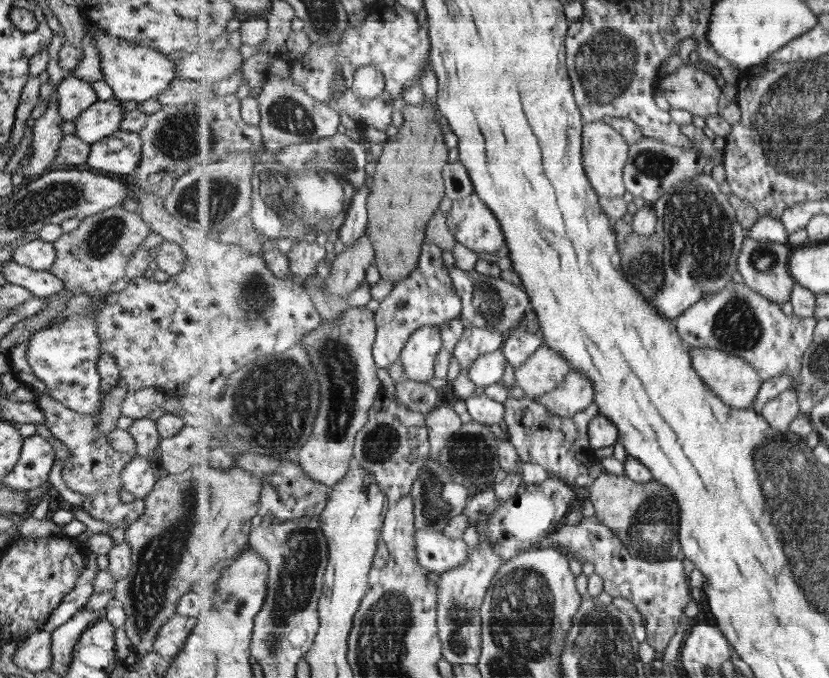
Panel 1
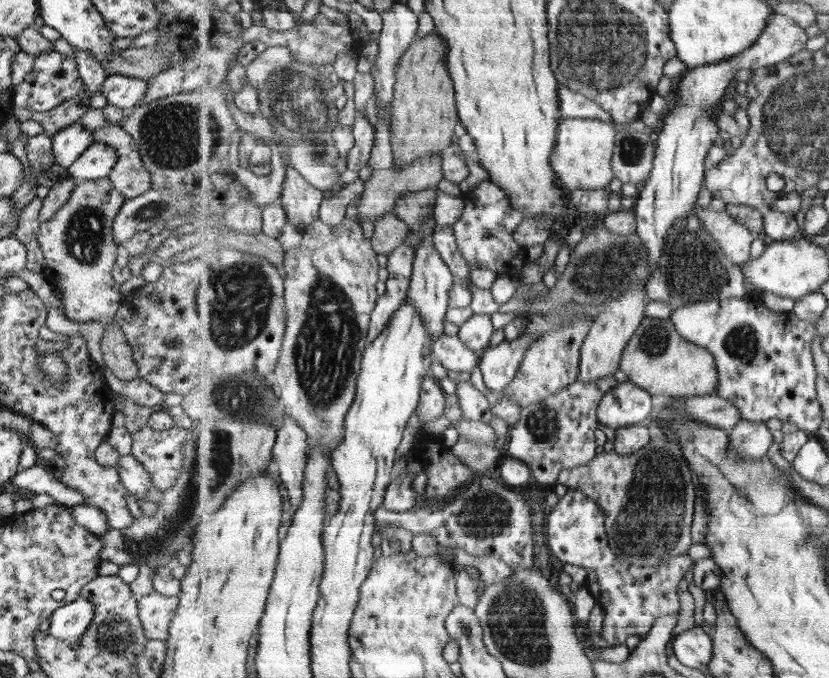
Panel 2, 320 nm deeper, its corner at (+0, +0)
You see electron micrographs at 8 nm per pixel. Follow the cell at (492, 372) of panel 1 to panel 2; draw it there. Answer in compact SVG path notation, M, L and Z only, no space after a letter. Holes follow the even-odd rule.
M443 334L432 345L433 356L438 358L442 366L450 373L473 372L475 366L479 367L481 353L471 350L458 336Z

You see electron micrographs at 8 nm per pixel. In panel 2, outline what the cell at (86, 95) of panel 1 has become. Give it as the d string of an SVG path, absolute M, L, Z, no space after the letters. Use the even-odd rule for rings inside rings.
M41 51L34 55L29 74L14 86L12 106L13 108L26 108L31 112L45 112L66 100L71 100L78 94L90 95L87 87L79 79L74 59L60 55L56 51Z

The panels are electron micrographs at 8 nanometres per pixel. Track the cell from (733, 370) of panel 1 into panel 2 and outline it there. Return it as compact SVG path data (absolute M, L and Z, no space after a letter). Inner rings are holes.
M645 317L626 346L620 370L657 400L680 396L716 394L719 384L718 367L709 350L687 341L669 319Z

